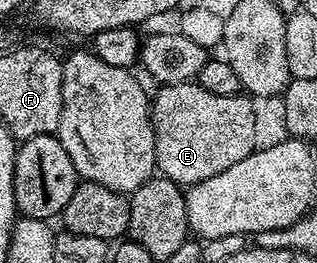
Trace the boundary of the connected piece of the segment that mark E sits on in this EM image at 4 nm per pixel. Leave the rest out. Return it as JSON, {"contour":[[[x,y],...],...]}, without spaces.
{"contour":[[[193,80],[163,85],[157,91],[159,93],[152,97],[150,117],[154,120],[156,139],[154,164],[163,178],[174,181],[178,186],[189,187],[204,179],[212,179],[212,175],[220,175],[220,171],[228,171],[228,167],[240,163],[240,159],[254,152],[254,140],[258,137],[258,117],[254,114],[255,102],[249,96],[212,95],[212,91],[204,91],[204,87]]]}

